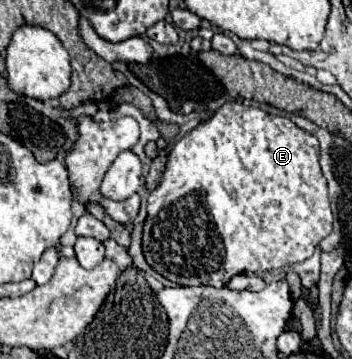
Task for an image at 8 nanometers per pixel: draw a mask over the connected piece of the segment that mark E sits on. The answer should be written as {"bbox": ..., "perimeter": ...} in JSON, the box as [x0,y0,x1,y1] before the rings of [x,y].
{"bbox":[143,103,333,287],"perimeter":[[[225,103],[209,121],[185,133],[169,153],[167,169],[147,201],[143,255],[147,263],[175,285],[225,287],[231,277],[247,271],[271,271],[305,261],[332,231],[333,213],[327,181],[319,167],[319,141],[293,121],[247,107]]]}

